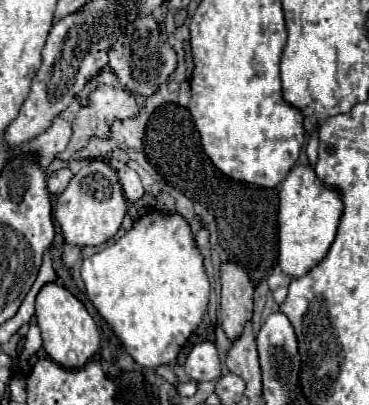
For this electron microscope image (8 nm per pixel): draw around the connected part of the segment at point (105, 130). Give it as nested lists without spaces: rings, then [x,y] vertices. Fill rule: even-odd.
[[[98,87],[90,95],[90,103],[78,111],[72,121],[74,135],[68,147],[58,155],[60,159],[68,161],[72,153],[86,147],[90,137],[110,137],[110,125],[116,119],[136,119],[140,113],[140,105],[134,93],[126,89],[112,89],[112,87]]]

